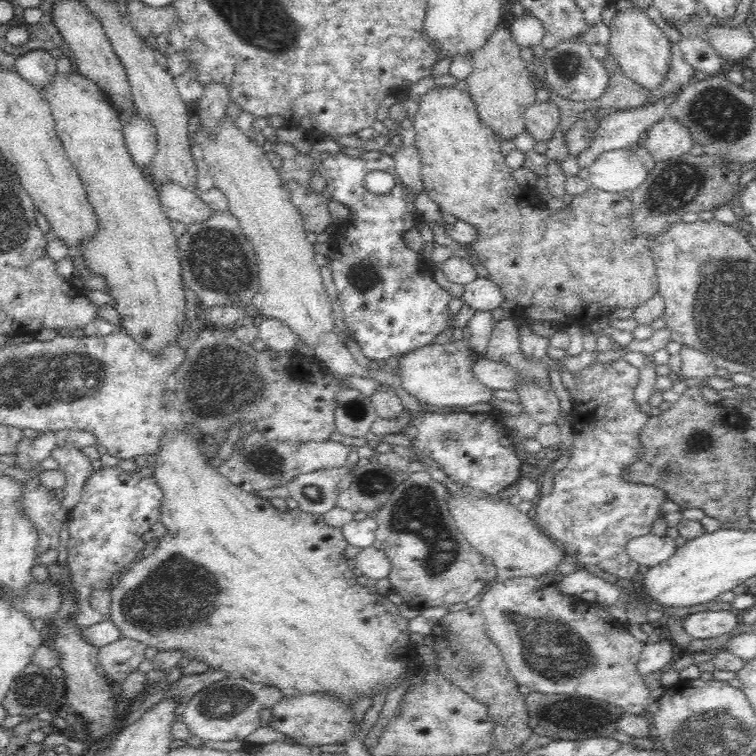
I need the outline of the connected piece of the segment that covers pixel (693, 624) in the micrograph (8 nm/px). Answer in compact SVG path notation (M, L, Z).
M733 610L704 611L685 616L683 628L692 639L704 640L732 632L739 622Z

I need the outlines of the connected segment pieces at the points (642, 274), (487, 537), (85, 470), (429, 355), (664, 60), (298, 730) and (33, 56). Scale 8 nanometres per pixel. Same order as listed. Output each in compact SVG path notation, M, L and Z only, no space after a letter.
M456 86L452 87L434 87L432 90L429 90L425 95L419 97L420 99L420 107L418 108L418 111L416 112L415 116L413 117L413 128L410 132L408 138L412 141L414 141L416 148L418 149L418 153L420 153L421 158L421 175L423 180L423 186L424 186L424 192L435 202L436 205L438 205L438 208L440 210L448 212L452 215L454 215L457 220L462 220L464 222L467 222L468 224L476 227L476 231L478 231L478 238L472 242L473 244L470 245L471 249L474 251L474 253L477 255L480 262L486 267L486 270L488 270L489 278L490 280L494 281L500 289L502 289L502 295L504 295L504 300L514 300L515 306L516 306L516 316L520 316L520 318L524 318L524 316L527 316L530 318L530 320L533 321L550 321L553 323L558 329L562 329L564 327L577 324L580 328L588 326L593 320L601 320L604 321L608 318L610 318L612 311L617 310L619 308L630 308L630 310L634 311L635 308L638 308L638 306L642 306L644 302L648 302L652 296L657 294L658 290L658 283L657 283L657 274L656 274L656 267L653 261L653 253L652 253L652 240L646 238L643 236L643 238L638 237L638 234L633 231L632 224L633 224L633 213L631 212L631 199L628 197L624 197L623 193L620 192L604 192L602 190L598 190L597 188L594 188L593 186L589 185L589 189L586 192L582 192L580 196L574 196L572 198L571 203L566 206L566 209L563 209L561 211L554 211L552 209L549 209L545 203L544 200L540 199L536 195L536 192L534 188L532 187L523 187L521 188L515 180L513 180L513 173L512 170L508 168L508 165L506 164L506 156L502 154L502 151L500 150L500 142L497 141L497 138L495 137L495 134L484 124L482 124L482 121L480 121L480 118L478 117L478 112L476 109L476 105L474 105L474 102L471 100L471 97L468 95L468 91L464 89L459 89Z
M471 494L453 495L449 499L449 510L456 524L456 527L466 537L466 540L480 554L491 558L492 564L496 567L496 576L494 580L509 580L522 576L540 576L546 572L554 572L558 564L565 560L562 548L556 546L548 537L537 527L537 524L531 520L528 514L520 512L517 506L510 504L507 500L482 500Z
M73 447L57 449L51 456L58 461L59 470L66 476L61 506L69 512L80 502L84 484L93 474L92 464L86 454Z
M464 337L457 343L426 344L422 348L398 354L401 359L394 371L401 378L401 385L405 391L417 398L418 405L426 403L431 409L443 411L489 409L496 415L500 415L500 411L490 405L490 400L494 398L492 389L484 386L472 374L471 368L475 363L472 361L474 355L476 353Z
M639 7L618 11L610 24L608 49L621 71L644 90L653 92L666 78L671 61L671 43L664 32Z
M310 692L292 698L278 700L278 704L271 710L271 721L267 726L292 738L300 745L321 747L325 744L345 744L360 732L360 724L355 726L350 717L352 705L341 704L329 692Z
M32 50L16 58L14 69L26 82L41 89L57 73L56 61L46 50Z

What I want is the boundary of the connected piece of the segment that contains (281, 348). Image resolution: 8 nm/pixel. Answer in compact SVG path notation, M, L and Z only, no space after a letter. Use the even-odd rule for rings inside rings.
M258 318L255 325L257 336L270 351L293 353L298 344L298 335L294 334L286 323L275 318Z

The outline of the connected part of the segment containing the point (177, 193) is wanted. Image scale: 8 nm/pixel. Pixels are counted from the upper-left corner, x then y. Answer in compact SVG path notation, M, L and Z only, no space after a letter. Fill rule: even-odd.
M166 182L160 186L158 194L164 212L172 222L192 226L212 218L213 210L201 201L196 191Z

